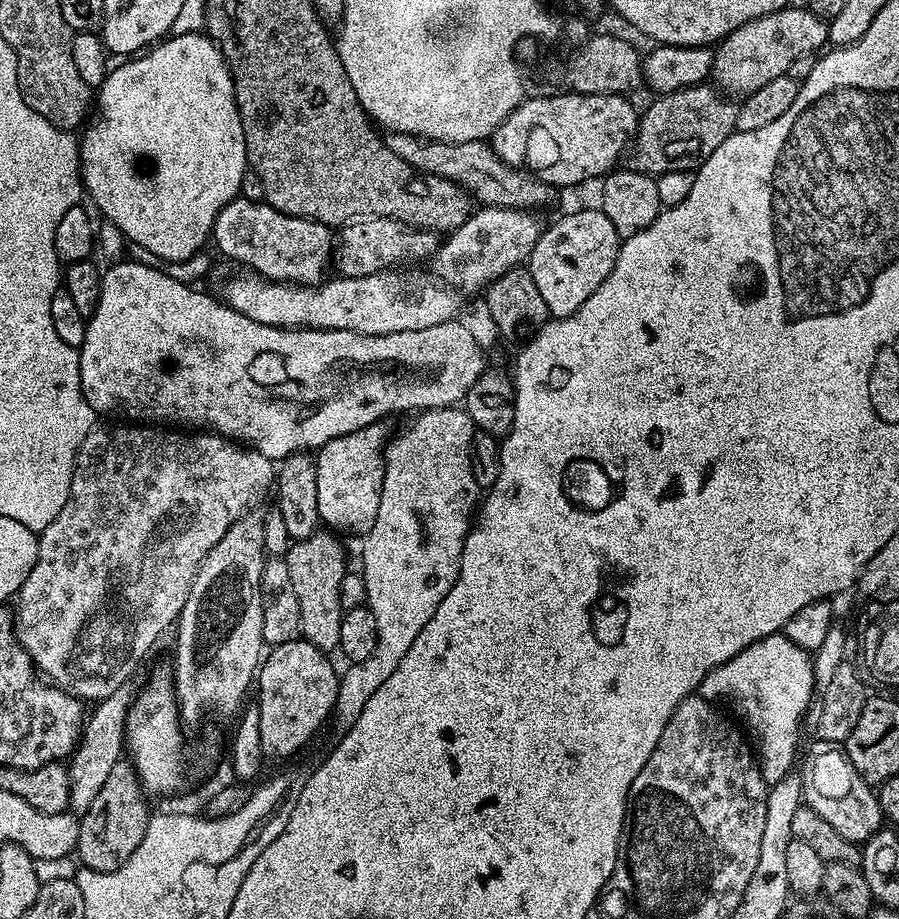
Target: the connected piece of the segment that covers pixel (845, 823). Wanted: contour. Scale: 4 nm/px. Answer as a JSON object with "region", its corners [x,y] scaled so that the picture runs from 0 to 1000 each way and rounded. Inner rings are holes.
{"region":[[[904,804],[902,808],[903,815],[892,823],[893,874],[910,881],[910,886],[914,886],[914,890],[919,890],[919,894],[923,894],[923,899],[937,908],[937,912],[953,916],[966,914],[981,900],[979,873],[971,854],[966,853],[959,842],[954,842],[954,838],[950,838],[938,813],[928,812],[918,805]]]}

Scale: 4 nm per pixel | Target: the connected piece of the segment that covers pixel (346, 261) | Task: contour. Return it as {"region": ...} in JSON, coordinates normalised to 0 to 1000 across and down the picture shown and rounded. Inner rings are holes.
{"region":[[[397,235],[377,249],[372,261],[372,292],[380,300],[403,303],[418,296],[439,293],[439,287],[454,287],[457,283],[472,283],[485,277],[492,264],[486,254],[475,248],[463,248],[435,235]]]}

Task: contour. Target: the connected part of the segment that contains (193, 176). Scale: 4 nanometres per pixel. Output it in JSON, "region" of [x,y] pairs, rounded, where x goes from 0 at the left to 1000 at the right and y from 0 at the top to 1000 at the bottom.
{"region":[[[212,35],[211,37],[202,37],[201,39],[188,38],[181,46],[175,47],[168,54],[161,55],[159,59],[152,60],[150,63],[139,64],[133,67],[133,71],[126,73],[119,85],[113,89],[113,94],[109,98],[109,103],[105,109],[105,126],[107,122],[107,132],[102,136],[99,134],[97,138],[92,140],[93,149],[88,149],[87,156],[89,159],[89,194],[93,198],[93,207],[97,217],[103,218],[107,221],[107,226],[112,231],[116,239],[121,239],[135,251],[139,262],[152,266],[154,268],[161,269],[162,272],[167,272],[167,275],[176,277],[186,286],[198,286],[200,284],[207,284],[212,281],[218,274],[224,273],[228,269],[227,264],[232,264],[236,256],[236,247],[238,242],[242,237],[242,233],[248,226],[254,223],[257,218],[264,217],[268,212],[267,203],[269,202],[269,194],[276,182],[276,169],[274,168],[274,155],[271,153],[271,143],[269,141],[269,133],[267,132],[267,125],[265,124],[265,115],[263,114],[263,103],[260,102],[260,89],[258,88],[258,78],[254,74],[253,67],[249,65],[249,60],[245,58],[245,53],[241,52],[239,44],[230,37],[224,37],[222,35]]]}

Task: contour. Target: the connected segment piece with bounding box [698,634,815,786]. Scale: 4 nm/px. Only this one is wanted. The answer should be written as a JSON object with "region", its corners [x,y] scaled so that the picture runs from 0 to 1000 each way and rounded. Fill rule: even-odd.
{"region":[[[864,690],[830,703],[830,707],[825,707],[808,720],[803,720],[803,725],[792,727],[785,733],[783,741],[779,743],[776,756],[806,771],[815,770],[823,778],[822,787],[830,793],[831,800],[839,811],[848,847],[858,855],[870,847],[874,847],[882,839],[881,830],[884,827],[887,830],[885,813],[890,810],[890,787],[893,786],[894,778],[899,775],[899,764],[902,760],[904,763],[905,748],[907,738],[903,732],[901,711],[892,703],[883,703],[883,699],[879,699],[879,694],[874,694],[871,690]]]}

